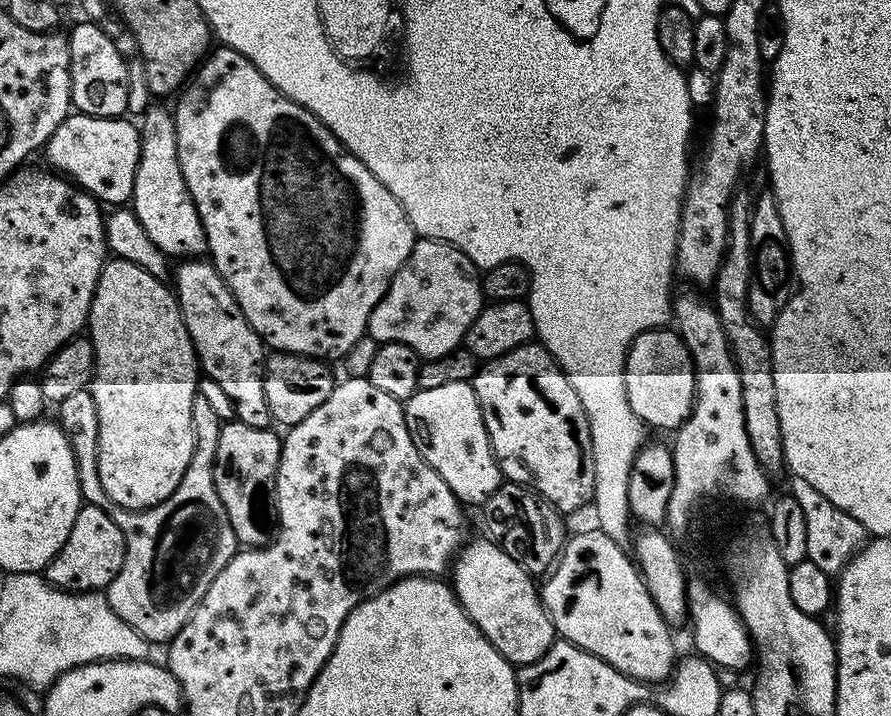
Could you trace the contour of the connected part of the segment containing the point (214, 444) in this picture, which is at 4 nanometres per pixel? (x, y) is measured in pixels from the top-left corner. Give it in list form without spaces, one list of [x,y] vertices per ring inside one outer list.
[[[85,390],[62,398],[62,402],[58,405],[58,412],[60,412],[60,417],[58,417],[60,429],[68,435],[68,441],[74,450],[74,462],[78,466],[78,486],[83,503],[93,504],[106,510],[106,514],[110,514],[110,518],[118,522],[126,542],[126,558],[122,562],[122,570],[108,583],[106,589],[110,606],[114,614],[122,618],[122,622],[126,622],[134,631],[142,634],[145,640],[170,641],[175,638],[178,630],[182,628],[198,602],[205,596],[210,583],[214,582],[219,571],[238,550],[236,535],[233,527],[230,526],[229,518],[226,517],[226,508],[218,497],[217,487],[214,486],[214,458],[218,454],[218,434],[222,422],[218,414],[214,414],[210,402],[206,402],[206,398],[197,394],[192,407],[196,449],[182,482],[178,484],[174,494],[170,494],[170,498],[166,498],[158,506],[143,510],[129,510],[118,506],[118,502],[114,502],[110,494],[106,494],[98,478],[98,410],[92,401],[91,391]]]

